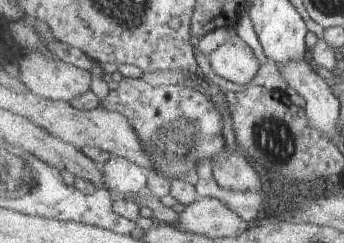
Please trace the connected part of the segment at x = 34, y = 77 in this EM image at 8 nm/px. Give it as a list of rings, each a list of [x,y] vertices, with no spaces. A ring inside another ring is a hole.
[[[40,48],[23,52],[22,55],[28,55],[28,59],[20,60],[19,81],[36,97],[68,103],[92,87],[94,75],[90,70],[48,59]]]

